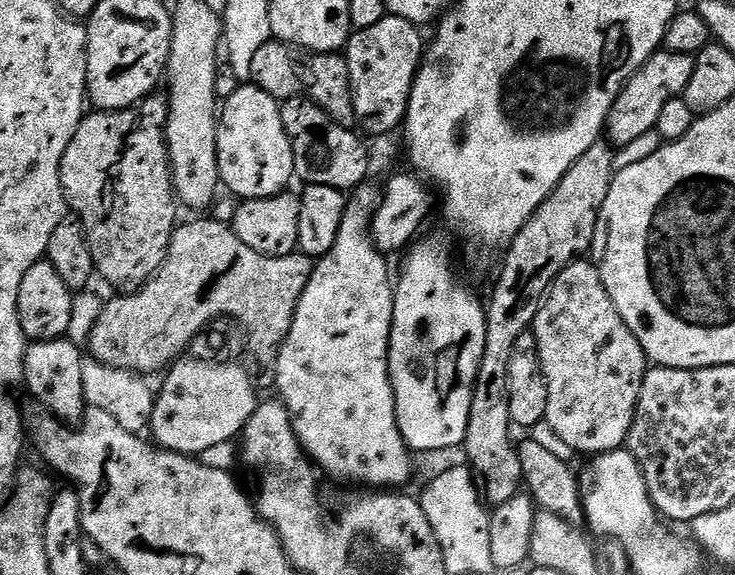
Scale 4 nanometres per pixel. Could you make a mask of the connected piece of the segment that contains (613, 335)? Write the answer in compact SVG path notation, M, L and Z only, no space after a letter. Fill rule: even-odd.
M591 259L573 260L562 269L558 278L554 278L540 303L534 331L540 365L548 383L548 401L544 415L546 428L566 447L573 448L576 452L585 452L585 457L588 458L625 447L638 406L638 394L642 390L650 361L638 338L634 338L630 326L626 326L622 314L618 314L610 294L606 294L606 286Z

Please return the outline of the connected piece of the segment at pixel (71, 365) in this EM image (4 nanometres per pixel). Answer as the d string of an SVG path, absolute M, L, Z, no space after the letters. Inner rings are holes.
M61 338L58 340L38 340L27 345L24 358L24 378L23 387L28 387L28 392L33 396L37 405L43 406L63 420L69 426L76 426L83 421L86 411L86 401L84 399L84 387L82 386L82 366L86 356L81 345L75 344L73 340Z

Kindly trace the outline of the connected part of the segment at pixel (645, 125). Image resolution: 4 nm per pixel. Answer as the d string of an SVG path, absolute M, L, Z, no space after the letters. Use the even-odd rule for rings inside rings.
M658 50L636 71L618 94L614 106L608 115L606 136L616 148L634 142L641 134L653 131L666 102L683 97L686 86L690 82L690 74L694 74L696 58L686 54L674 54Z

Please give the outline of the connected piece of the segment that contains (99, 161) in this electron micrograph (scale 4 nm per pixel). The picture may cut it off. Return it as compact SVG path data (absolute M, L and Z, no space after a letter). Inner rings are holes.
M153 94L147 100L140 101L133 108L125 108L122 112L92 110L85 115L84 120L78 126L78 130L74 134L70 146L66 146L66 154L62 158L60 177L62 178L62 186L64 187L64 197L68 199L69 209L74 213L75 219L79 220L80 225L84 227L84 233L90 246L90 254L94 258L94 266L96 267L99 279L104 279L110 287L116 288L112 290L120 294L137 292L142 285L155 276L168 253L168 247L172 241L172 233L178 227L178 219L176 220L178 201L176 199L176 190L172 186L172 163L168 160L167 126L168 97L164 94Z

